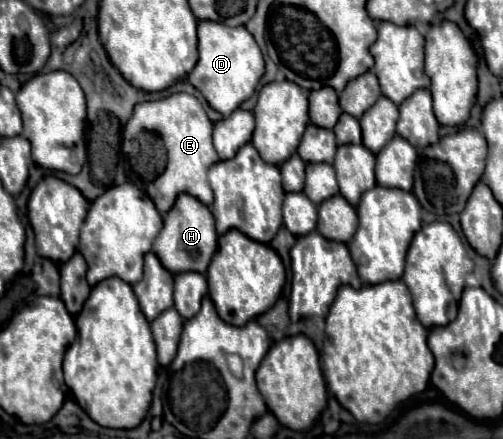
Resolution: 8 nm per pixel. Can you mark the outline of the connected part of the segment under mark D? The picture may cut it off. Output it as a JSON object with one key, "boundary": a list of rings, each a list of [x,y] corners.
{"boundary":[[[203,23],[197,25],[199,39],[199,59],[193,71],[187,75],[187,81],[197,87],[209,105],[221,115],[235,111],[245,99],[249,99],[265,71],[265,61],[259,45],[245,26],[229,27],[225,23]]]}

